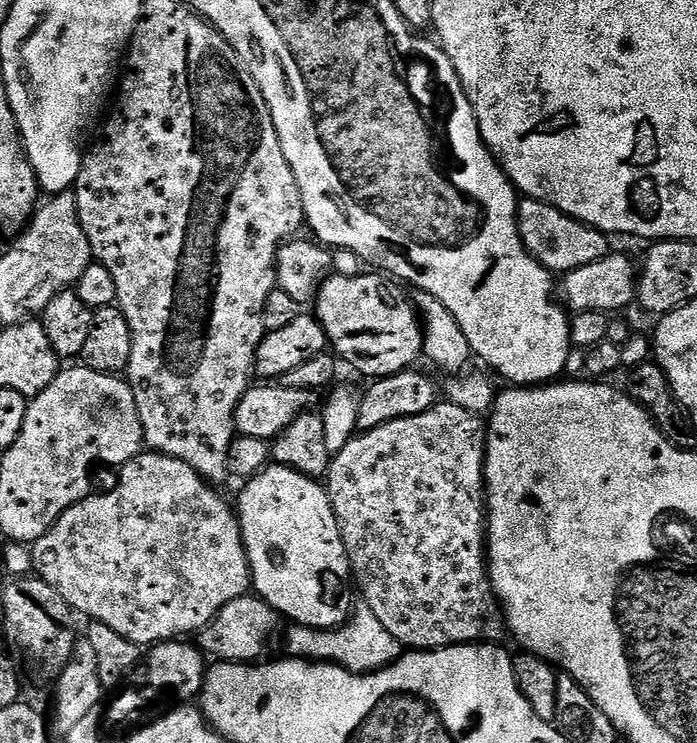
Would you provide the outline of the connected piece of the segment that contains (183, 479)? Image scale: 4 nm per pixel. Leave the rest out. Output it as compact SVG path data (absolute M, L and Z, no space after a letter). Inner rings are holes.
M144 450L123 465L118 475L120 481L112 492L101 496L90 494L85 498L84 516L69 514L58 518L52 529L31 545L35 575L50 582L79 615L81 612L89 621L97 620L110 626L110 630L135 644L153 646L191 637L191 632L196 634L207 628L226 602L234 602L234 598L252 588L252 571L240 533L239 515L207 482L199 485L200 492L188 496L189 467L178 458L154 458L151 451ZM199 512L204 520L187 520L187 516L196 516Z

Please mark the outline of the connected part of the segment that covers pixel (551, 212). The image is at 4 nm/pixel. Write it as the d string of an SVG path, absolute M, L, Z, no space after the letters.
M521 199L516 210L516 225L520 228L520 237L524 245L528 247L528 253L542 267L547 268L553 274L567 274L578 270L582 266L590 266L590 262L598 262L602 257L609 255L610 252L610 248L608 248L609 237L605 233L584 224L581 220L570 218L562 210L558 210L541 200Z

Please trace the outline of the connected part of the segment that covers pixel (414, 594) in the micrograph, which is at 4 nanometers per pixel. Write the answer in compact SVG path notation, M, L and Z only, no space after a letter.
M437 402L430 410L386 422L369 432L353 435L340 452L331 457L326 473L326 487L338 530L342 534L344 549L352 567L355 587L364 595L363 603L378 617L378 622L398 638L398 642L408 650L431 650L449 648L455 644L475 644L477 642L500 642L506 636L506 621L502 605L496 599L496 591L488 578L486 559L486 493L484 490L484 445L486 424L473 412L462 410L462 406L451 402Z

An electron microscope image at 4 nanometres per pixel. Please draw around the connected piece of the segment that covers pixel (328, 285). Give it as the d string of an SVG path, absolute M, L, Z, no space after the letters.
M376 270L359 276L332 274L320 285L314 301L314 315L326 330L331 351L354 371L372 380L407 372L416 359L424 356L420 313L416 311L413 297L403 290L395 279Z

